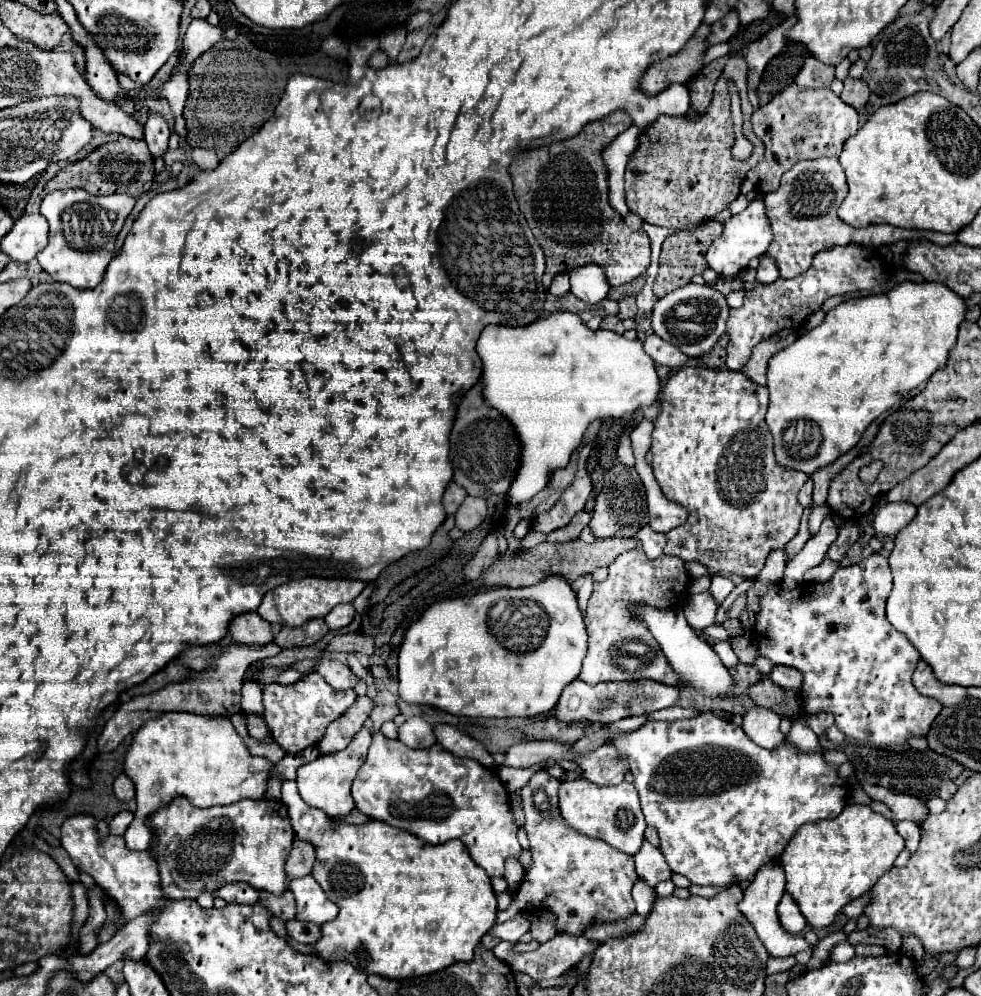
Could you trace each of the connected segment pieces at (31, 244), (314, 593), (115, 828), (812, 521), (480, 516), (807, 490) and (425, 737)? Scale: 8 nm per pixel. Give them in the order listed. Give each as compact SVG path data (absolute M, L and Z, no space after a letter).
M24 214L2 238L2 250L18 262L32 260L48 244L48 224L42 214Z
M302 578L286 582L270 592L266 592L262 604L258 606L258 614L270 624L284 626L302 626L312 618L324 618L336 604L352 602L364 590L364 582L360 580L328 580L328 578Z
M120 812L112 818L110 822L110 834L114 836L122 836L126 832L126 828L130 826L130 822L134 820L134 814L132 812Z
M822 504L813 509L809 517L809 530L812 535L816 534L824 518L831 513L827 504Z
M466 496L462 508L456 512L456 528L464 530L464 532L474 530L476 526L482 524L486 514L488 514L488 508L486 508L486 500L484 498Z
M808 480L804 486L802 486L802 490L800 490L800 494L798 494L798 502L804 506L804 508L812 508L814 504L812 504L812 480Z
M420 716L406 720L398 728L398 740L402 740L410 748L430 748L436 744L436 736L432 732L432 726Z

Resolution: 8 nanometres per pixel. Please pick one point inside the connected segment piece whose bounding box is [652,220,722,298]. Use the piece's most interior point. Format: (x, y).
(682, 256)

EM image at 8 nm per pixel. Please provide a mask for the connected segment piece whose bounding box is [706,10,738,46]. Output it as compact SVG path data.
M730 10L724 18L720 18L718 22L714 22L710 26L710 34L706 38L706 44L720 44L720 42L728 42L728 38L738 30L738 16L734 10Z

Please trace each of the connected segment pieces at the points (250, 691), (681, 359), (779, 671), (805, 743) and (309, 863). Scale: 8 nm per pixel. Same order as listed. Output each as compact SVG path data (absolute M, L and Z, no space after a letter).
M244 682L242 708L250 714L262 716L262 690L260 690L258 682Z
M650 334L644 340L644 350L652 356L652 360L656 364L670 366L670 368L682 368L690 360L684 352L680 352L678 348L674 348L674 344L666 344L656 334Z
M774 666L774 670L770 672L770 680L782 688L802 688L802 674L790 666Z
M794 720L792 730L788 734L788 740L792 740L798 748L802 748L806 752L818 752L818 750L822 750L820 744L818 744L818 736L802 720Z
M296 838L292 846L292 854L288 856L288 862L286 862L288 880L312 874L312 868L314 868L314 846L308 840Z

